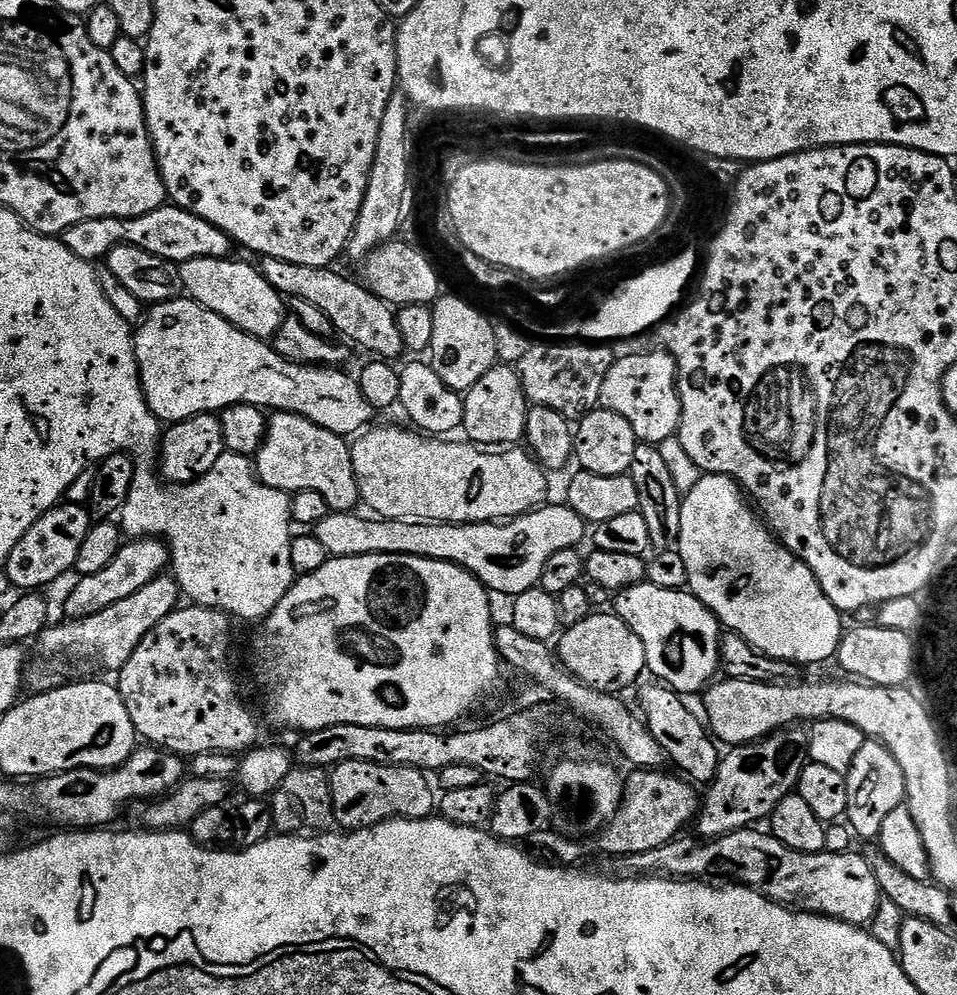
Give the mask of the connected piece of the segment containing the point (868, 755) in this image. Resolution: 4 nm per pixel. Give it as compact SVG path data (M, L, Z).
M866 742L862 750L858 750L858 758L854 758L851 770L846 775L849 791L847 823L859 839L860 837L877 839L886 814L890 814L890 810L901 807L907 799L902 766L898 766L894 754L890 754L890 750L884 745Z

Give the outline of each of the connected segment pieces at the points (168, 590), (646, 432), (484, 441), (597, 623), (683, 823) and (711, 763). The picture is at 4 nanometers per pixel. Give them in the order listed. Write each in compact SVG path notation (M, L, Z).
M161 574L147 582L136 594L113 604L101 613L91 614L81 620L65 619L64 624L53 623L38 638L40 652L48 660L64 660L67 656L85 656L92 664L109 668L112 674L130 662L130 654L138 650L142 638L162 622L181 603L182 593L175 575Z
M657 350L613 359L610 374L606 374L606 382L602 382L599 407L622 414L641 444L659 446L666 438L676 436L680 430L682 402L676 385L675 358L666 351Z
M497 362L493 368L486 370L478 382L464 395L463 433L471 443L484 448L512 446L524 437L524 428L528 409L520 373L511 364Z
M593 614L587 616L582 622L573 624L563 629L562 635L559 637L560 648L558 647L558 655L561 664L570 674L574 674L586 686L598 690L599 692L611 692L613 694L623 693L623 688L628 688L640 675L646 672L646 650L639 646L633 648L604 648L604 636L612 644L624 644L636 640L634 630L630 630L630 626L626 626L626 622L622 622L622 618L615 614L609 616L599 616Z
M637 769L631 771L630 778L625 779L624 796L620 802L619 810L598 835L598 848L604 853L602 855L615 858L617 856L629 856L630 854L640 854L643 851L657 849L658 846L666 845L675 839L699 813L700 796L697 789L685 779L673 773L655 769Z
M659 682L651 683L646 685L640 692L641 709L639 708L643 719L648 725L650 734L654 734L658 746L662 746L662 750L667 754L671 767L677 773L683 774L693 785L711 785L718 774L722 759L722 752L716 749L718 747L717 741L710 735L705 721L700 716L699 720L680 701L683 700L681 693L673 692L671 688Z

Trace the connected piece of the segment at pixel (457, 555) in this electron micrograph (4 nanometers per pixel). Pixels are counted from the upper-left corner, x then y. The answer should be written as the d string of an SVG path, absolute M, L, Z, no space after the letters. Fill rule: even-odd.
M567 503L550 504L525 512L523 516L507 522L487 524L437 524L430 520L385 520L373 518L371 515L368 517L351 512L329 511L328 516L322 518L322 522L314 525L314 535L318 538L318 542L322 542L322 546L326 546L329 557L402 554L430 558L438 562L450 562L465 568L471 576L477 576L489 593L501 592L502 595L508 596L507 598L515 598L539 585L542 569L545 568L546 562L550 562L550 554L558 554L558 550L576 548L586 531L584 520L573 508L568 507Z

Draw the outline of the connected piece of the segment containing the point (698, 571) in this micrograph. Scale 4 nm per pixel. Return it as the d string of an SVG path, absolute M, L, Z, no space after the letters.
M711 474L701 475L698 486L694 486L694 490L690 490L686 494L686 502L681 503L680 513L682 514L682 530L680 531L680 543L678 551L682 554L682 562L686 562L686 574L688 575L688 588L692 595L696 596L703 604L710 608L718 617L721 625L727 631L736 633L746 642L750 642L759 652L763 652L766 656L773 656L776 660L788 660L797 666L803 664L820 664L823 660L828 660L837 655L840 650L840 637L842 635L842 627L840 628L840 620L842 614L830 602L830 598L826 598L826 594L822 590L822 586L818 582L818 578L810 570L810 566L805 560L799 560L789 548L785 548L775 535L758 519L757 513L744 505L746 501L745 493L735 480L731 480L729 476L714 476Z

